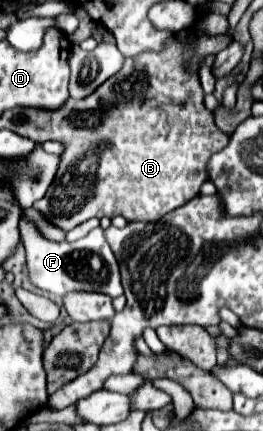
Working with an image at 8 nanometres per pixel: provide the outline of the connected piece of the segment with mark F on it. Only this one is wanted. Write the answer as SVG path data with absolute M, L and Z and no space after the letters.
M20 222L22 242L26 248L26 262L28 262L28 280L38 290L66 296L74 290L88 290L88 292L100 292L110 298L116 298L122 292L120 284L120 270L114 252L110 250L110 244L104 238L102 228L94 228L88 236L76 240L76 242L50 242L42 238L36 228L28 222Z

